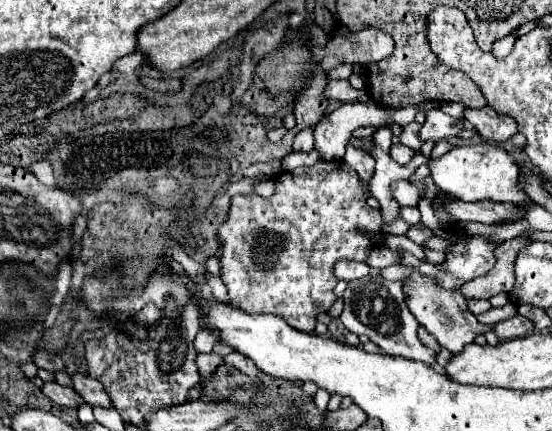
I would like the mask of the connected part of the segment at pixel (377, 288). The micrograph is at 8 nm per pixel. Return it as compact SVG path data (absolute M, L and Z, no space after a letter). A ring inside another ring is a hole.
M369 273L367 277L355 279L347 285L343 301L345 307L339 319L349 331L353 331L355 335L367 335L387 355L399 355L405 359L421 361L425 365L435 363L435 351L419 341L419 323L403 301L401 281L385 281L379 273Z

